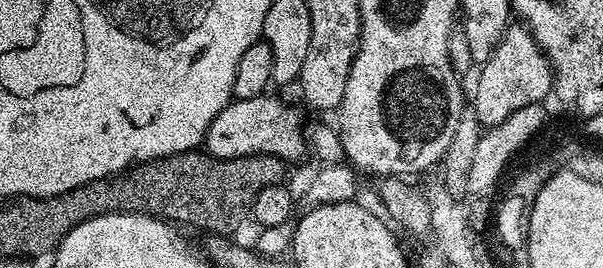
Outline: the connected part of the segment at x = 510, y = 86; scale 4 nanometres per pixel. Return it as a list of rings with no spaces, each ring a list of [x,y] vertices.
[[[515,24],[503,35],[499,47],[491,59],[482,65],[481,80],[473,86],[475,102],[473,109],[479,118],[480,127],[494,128],[506,118],[513,116],[529,104],[540,104],[546,94],[553,90],[553,75],[550,63],[539,45],[531,39],[522,25]]]

